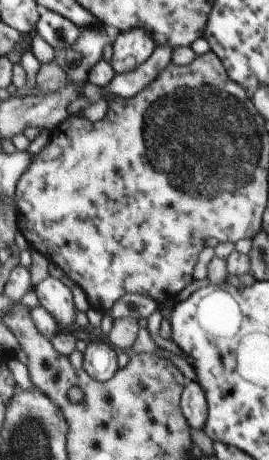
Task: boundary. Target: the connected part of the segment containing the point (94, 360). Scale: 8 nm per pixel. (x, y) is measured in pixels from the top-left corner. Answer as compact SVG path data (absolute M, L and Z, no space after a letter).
M92 342L84 353L84 367L94 379L110 381L120 371L118 350L113 344Z

